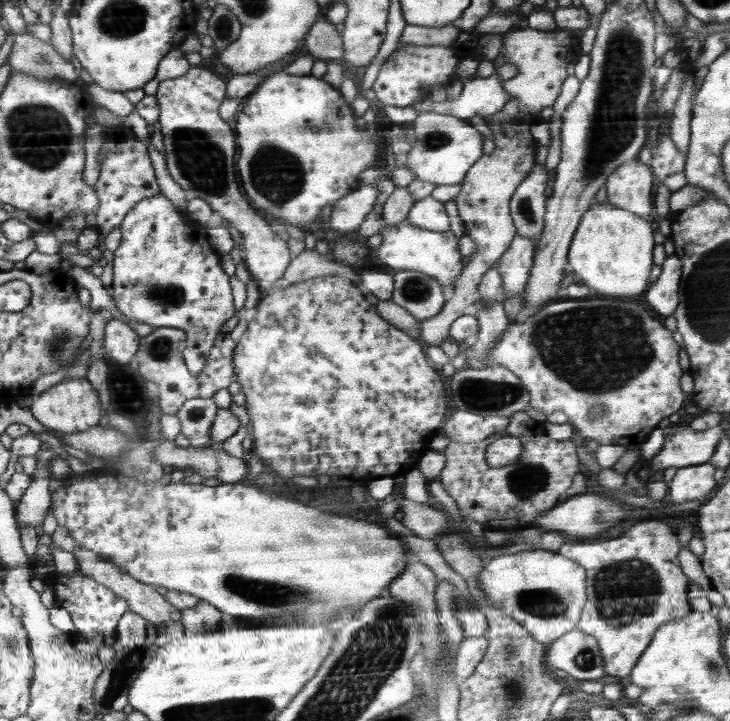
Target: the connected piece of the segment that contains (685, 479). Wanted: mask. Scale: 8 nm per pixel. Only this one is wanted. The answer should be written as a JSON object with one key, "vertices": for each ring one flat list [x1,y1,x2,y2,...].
{"vertices":[[708,462,678,469,667,489,673,502,688,502,706,497,714,486,714,465]]}

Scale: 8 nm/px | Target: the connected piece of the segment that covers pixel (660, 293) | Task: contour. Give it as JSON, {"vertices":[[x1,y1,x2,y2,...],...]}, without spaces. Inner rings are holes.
{"vertices":[[674,254,667,256,661,266,660,276,646,294,654,312,662,314,662,318,666,319,678,307,682,261]]}

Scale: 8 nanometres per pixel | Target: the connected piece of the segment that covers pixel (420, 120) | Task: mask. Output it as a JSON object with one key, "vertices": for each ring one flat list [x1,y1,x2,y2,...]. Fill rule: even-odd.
{"vertices":[[427,110,419,114,412,125,417,139,412,150,407,152,405,167,414,172,416,179,438,185,458,184,480,159,482,136,468,122,464,122,464,118]]}

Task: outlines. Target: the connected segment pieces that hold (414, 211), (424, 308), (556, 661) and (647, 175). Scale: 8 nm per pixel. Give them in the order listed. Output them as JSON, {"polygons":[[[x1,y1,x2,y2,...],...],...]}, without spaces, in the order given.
{"polygons":[[[431,195,416,201,406,219,410,220,412,224,419,225,420,228,436,232,444,232,450,228,450,222,444,210,444,202,438,202]],[[398,269,394,274,393,286,395,289,393,290,391,302,404,308,417,320,431,319,434,314,439,315,443,311,442,306,445,306,444,296,447,292,442,292,442,285,432,276,414,269]],[[579,628,549,644,547,661,551,670,564,670,578,681,604,676,605,663,596,637]],[[643,162,623,164,607,180,607,200,638,216,650,216,653,209,654,176]]]}

